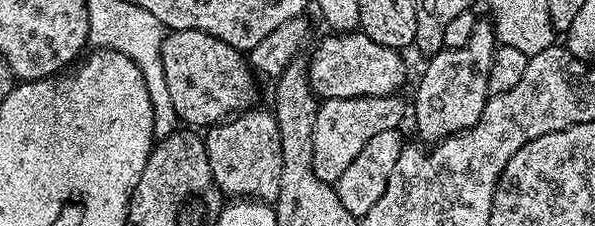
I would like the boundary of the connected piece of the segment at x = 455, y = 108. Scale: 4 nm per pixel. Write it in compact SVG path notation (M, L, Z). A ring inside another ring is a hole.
M476 19L473 35L460 48L444 48L426 61L427 69L415 92L415 128L423 142L438 142L471 128L479 121L489 99L489 66L497 47L490 19Z

